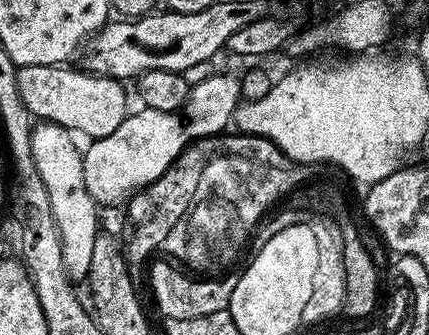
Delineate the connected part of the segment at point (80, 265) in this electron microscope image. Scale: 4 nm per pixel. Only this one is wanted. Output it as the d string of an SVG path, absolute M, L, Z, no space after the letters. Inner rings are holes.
M38 122L31 130L32 158L48 192L51 202L52 218L59 232L60 246L63 250L64 270L71 281L85 281L92 266L92 242L96 242L100 231L98 225L99 205L88 194L84 184L83 149L74 145L75 137L59 124Z

